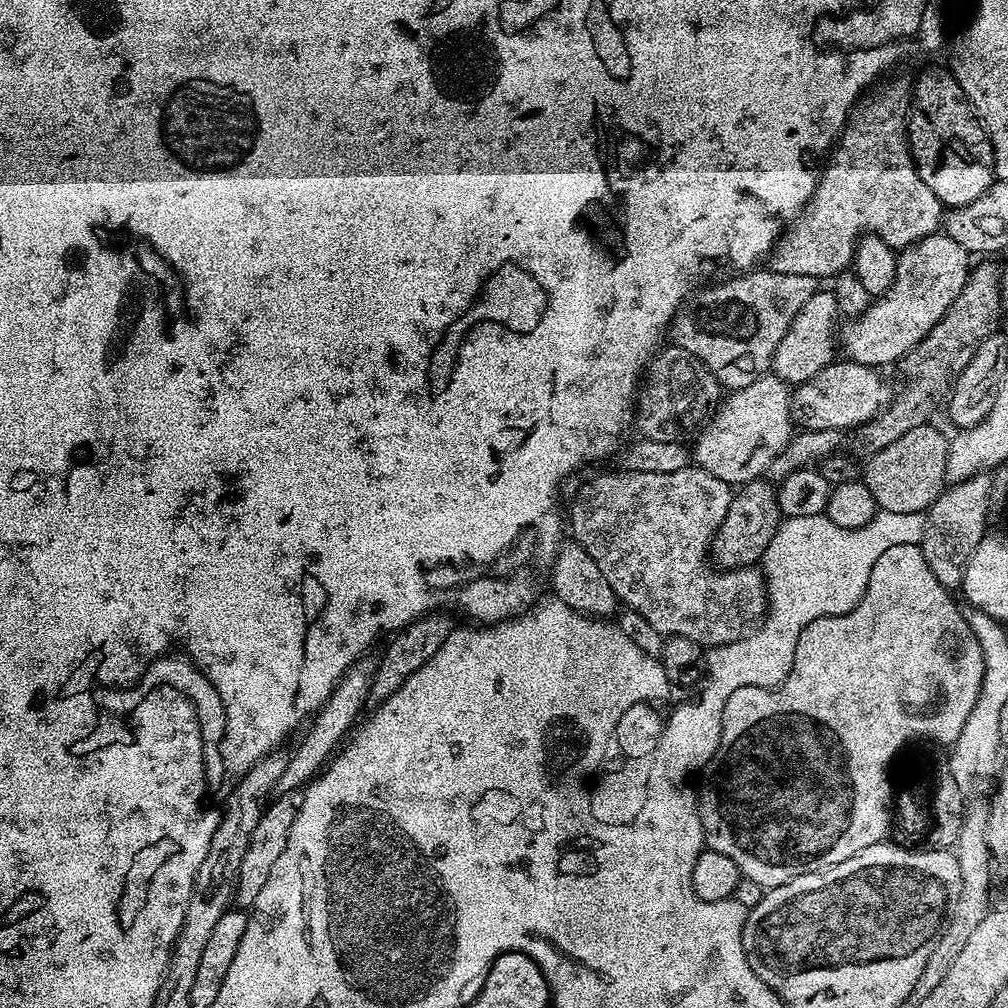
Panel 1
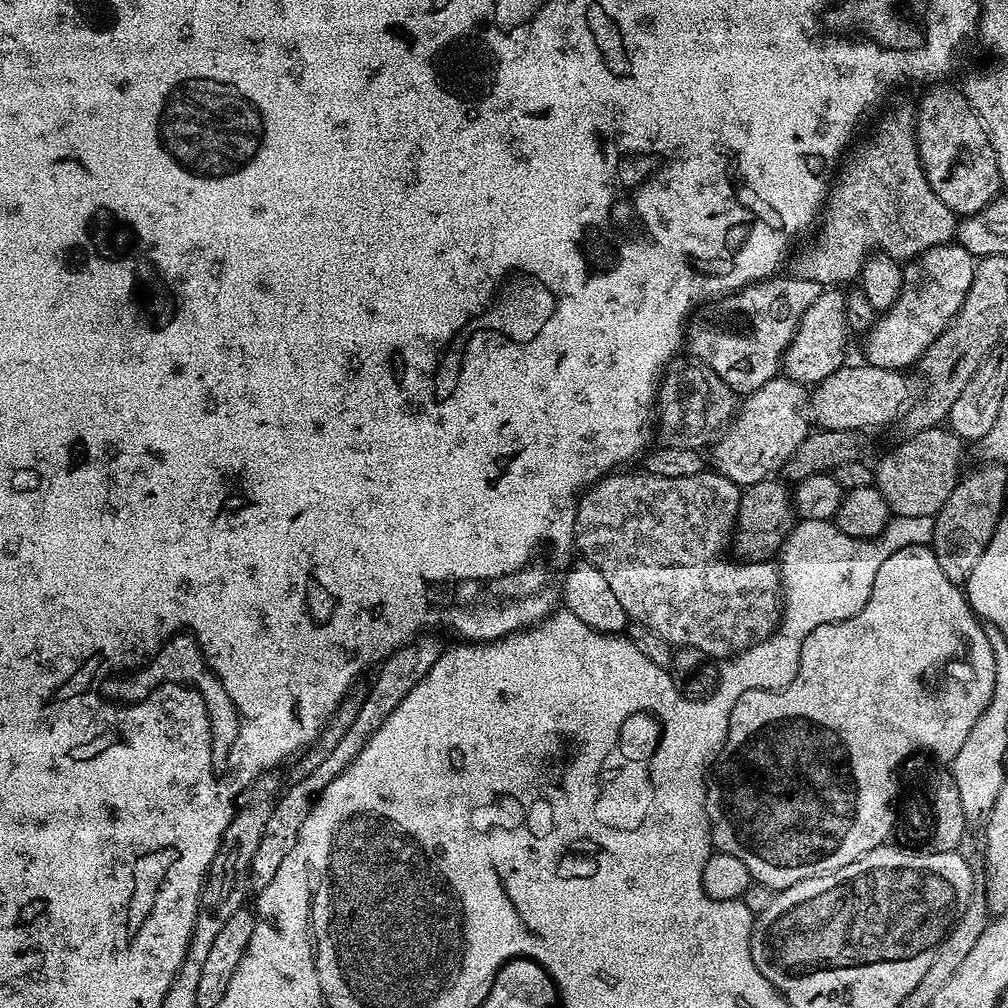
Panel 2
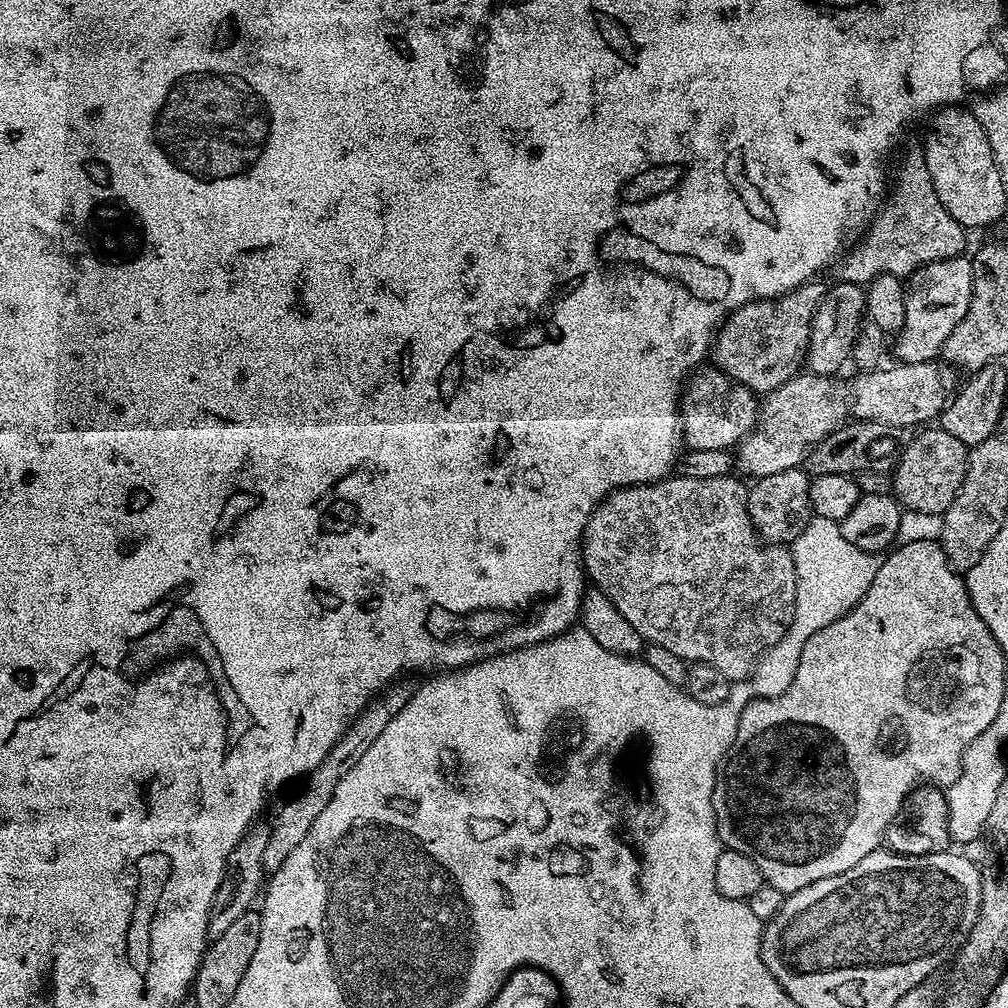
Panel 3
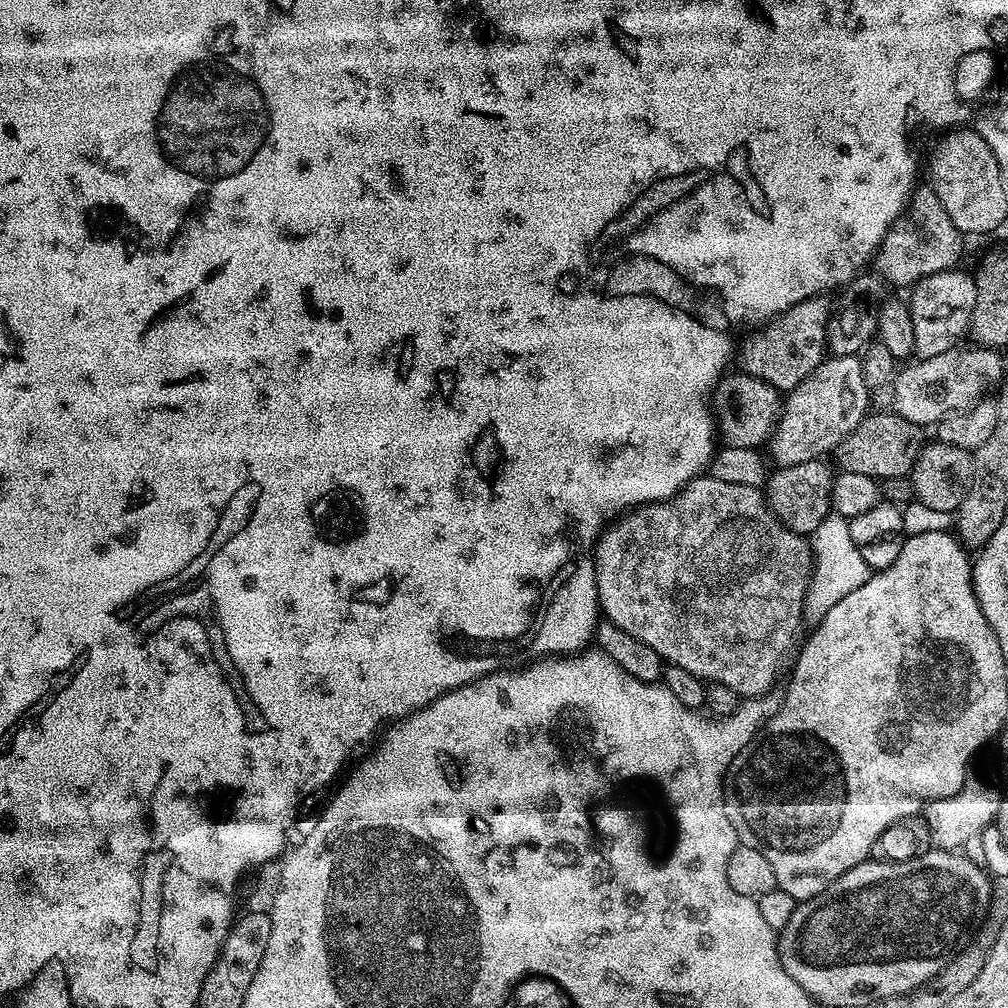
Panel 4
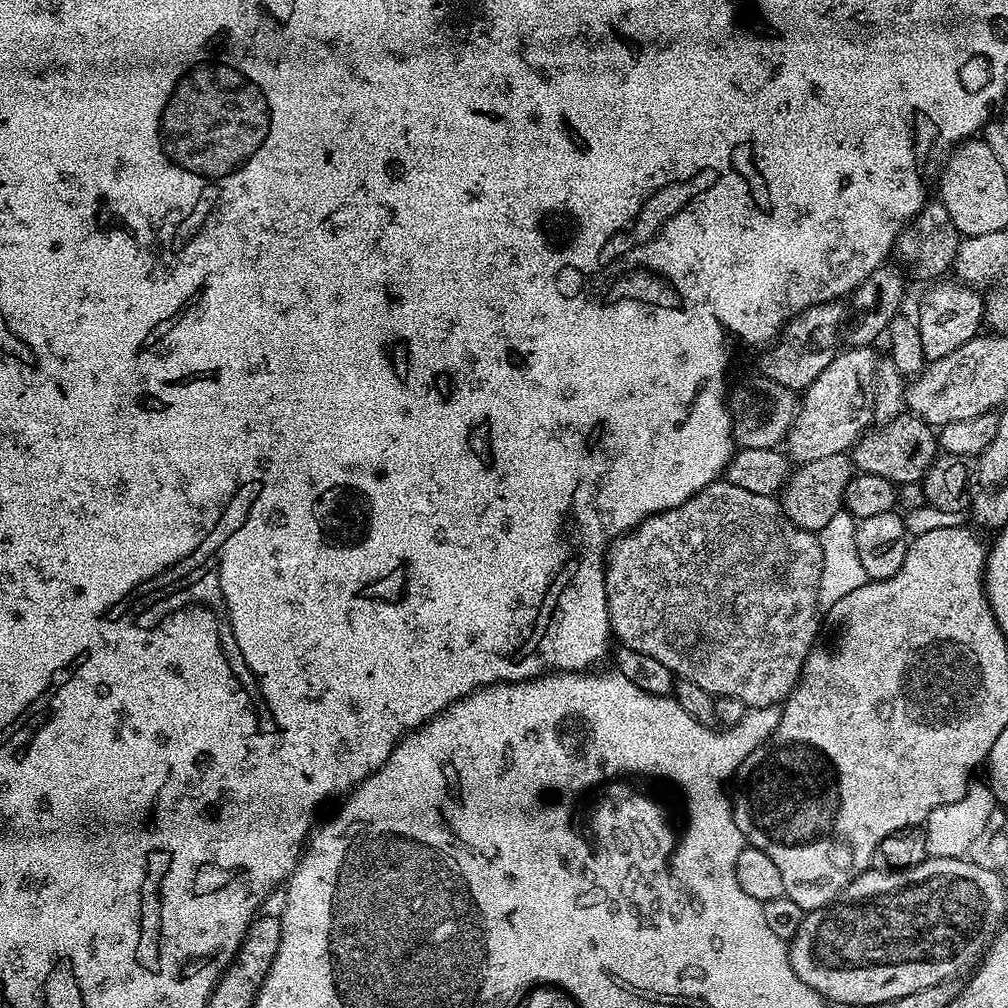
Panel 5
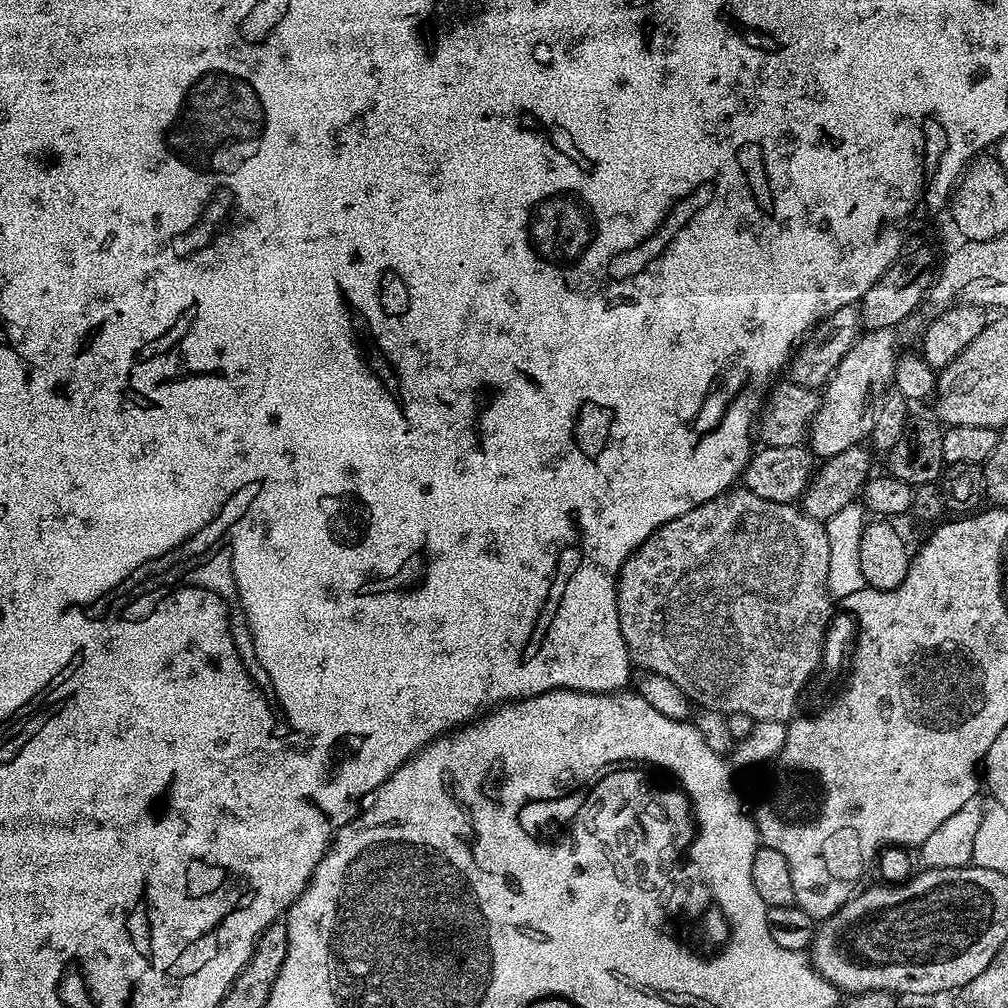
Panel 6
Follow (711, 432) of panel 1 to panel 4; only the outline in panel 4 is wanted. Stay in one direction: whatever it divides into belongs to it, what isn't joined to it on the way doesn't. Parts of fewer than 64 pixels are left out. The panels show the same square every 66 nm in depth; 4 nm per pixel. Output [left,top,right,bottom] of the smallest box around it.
[770,355,870,468]

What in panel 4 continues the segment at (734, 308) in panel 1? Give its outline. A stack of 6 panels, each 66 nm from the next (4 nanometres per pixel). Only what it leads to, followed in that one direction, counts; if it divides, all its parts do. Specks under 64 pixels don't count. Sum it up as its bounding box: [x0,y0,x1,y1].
[739,294,834,394]

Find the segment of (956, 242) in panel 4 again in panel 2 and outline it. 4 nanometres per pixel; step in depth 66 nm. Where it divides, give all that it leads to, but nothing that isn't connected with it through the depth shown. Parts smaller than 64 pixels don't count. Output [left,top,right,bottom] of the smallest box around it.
[795,107,958,286]

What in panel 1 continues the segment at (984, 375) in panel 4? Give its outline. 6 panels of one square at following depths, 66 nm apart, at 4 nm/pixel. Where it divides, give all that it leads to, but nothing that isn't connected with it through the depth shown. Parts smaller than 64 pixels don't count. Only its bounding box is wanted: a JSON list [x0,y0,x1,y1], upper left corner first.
[791,358,894,430]

